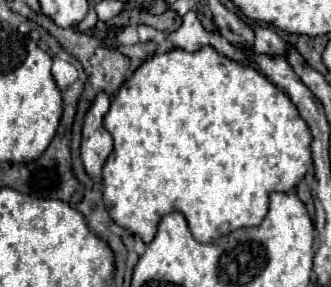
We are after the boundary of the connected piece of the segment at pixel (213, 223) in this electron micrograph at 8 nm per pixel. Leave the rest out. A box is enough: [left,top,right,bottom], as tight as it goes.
[103,47,313,245]

